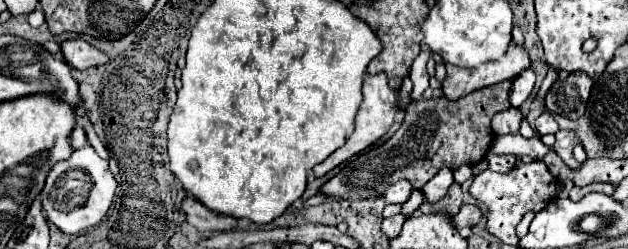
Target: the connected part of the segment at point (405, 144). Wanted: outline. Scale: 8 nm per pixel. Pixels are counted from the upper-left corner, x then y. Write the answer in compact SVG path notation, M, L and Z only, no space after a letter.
M506 80L498 86L476 90L474 94L466 94L458 100L430 98L412 102L406 108L406 118L394 136L384 144L352 158L334 178L330 178L320 188L320 194L334 200L360 202L382 196L390 184L402 178L408 178L414 188L422 188L444 166L450 170L456 170L464 164L476 166L486 158L494 140L494 132L490 128L492 116L510 108L510 86L512 82Z

